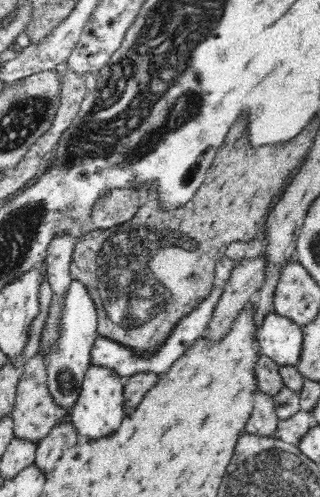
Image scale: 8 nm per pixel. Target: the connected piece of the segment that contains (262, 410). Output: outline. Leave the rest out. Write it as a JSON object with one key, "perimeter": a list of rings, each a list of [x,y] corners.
{"perimeter":[[[260,391],[256,395],[252,415],[246,421],[246,429],[244,431],[257,436],[275,437],[276,431],[278,431],[278,419],[273,397]]]}

